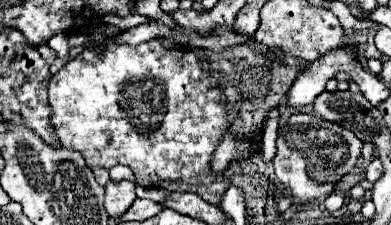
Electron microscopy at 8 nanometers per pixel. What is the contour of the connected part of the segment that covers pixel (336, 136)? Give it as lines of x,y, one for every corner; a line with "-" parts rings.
294,112
288,120
280,122
276,146
278,152
272,162
278,180
290,190
296,204
310,204
320,196
334,192
340,178
356,166
364,142
356,138
354,132
334,122
326,122
304,112

